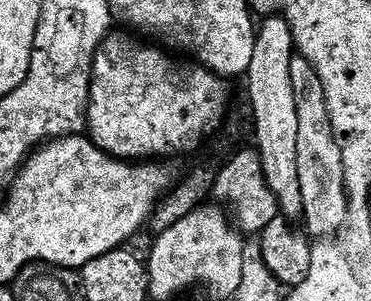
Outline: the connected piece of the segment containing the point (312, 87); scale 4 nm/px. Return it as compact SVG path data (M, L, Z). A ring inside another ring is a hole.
M310 68L290 69L291 83L295 95L295 103L298 119L298 139L297 139L297 173L299 173L299 184L301 186L301 197L303 197L303 224L306 224L306 233L314 239L326 239L334 237L348 220L347 194L345 193L344 182L344 162L342 161L342 151L340 150L334 133L332 131L331 115L327 110L323 85L317 72Z

